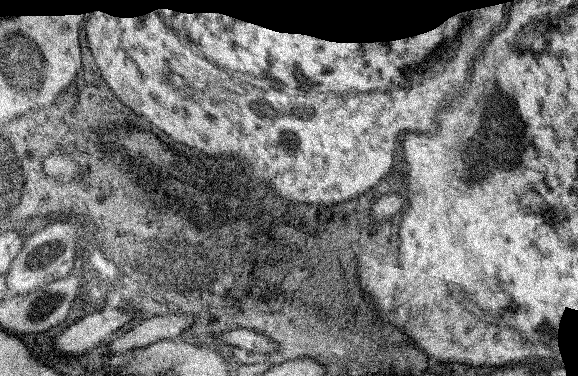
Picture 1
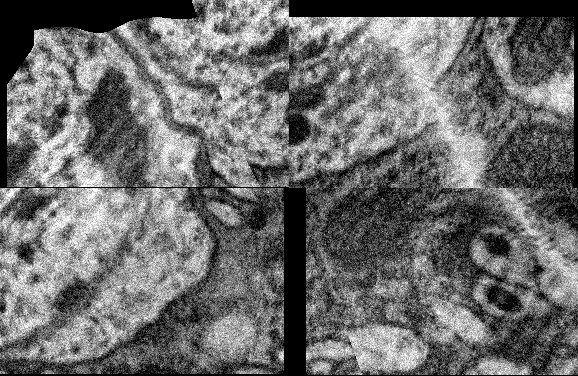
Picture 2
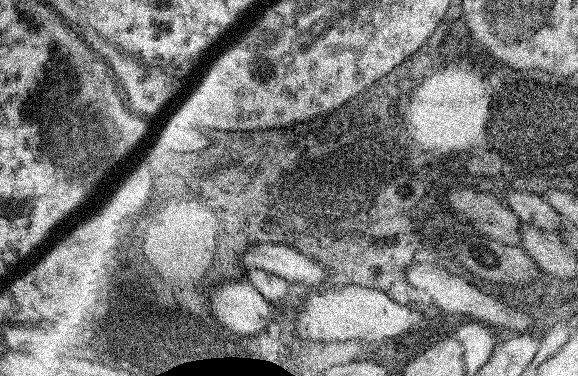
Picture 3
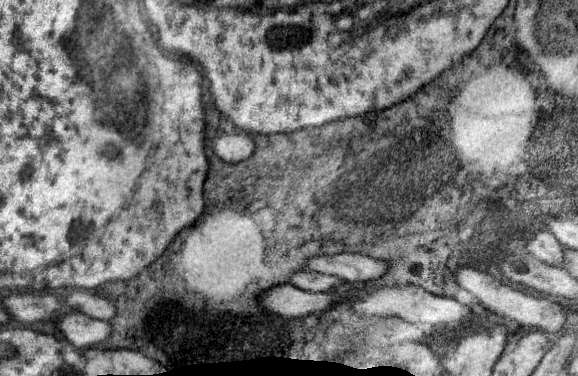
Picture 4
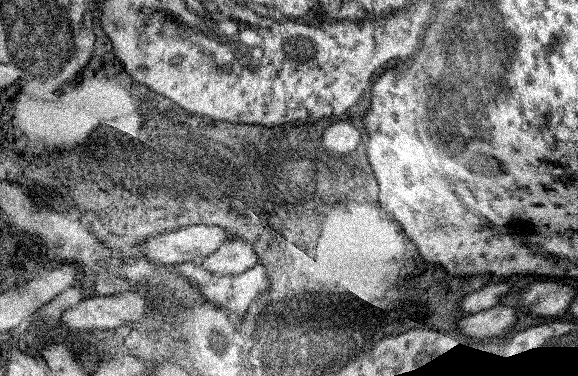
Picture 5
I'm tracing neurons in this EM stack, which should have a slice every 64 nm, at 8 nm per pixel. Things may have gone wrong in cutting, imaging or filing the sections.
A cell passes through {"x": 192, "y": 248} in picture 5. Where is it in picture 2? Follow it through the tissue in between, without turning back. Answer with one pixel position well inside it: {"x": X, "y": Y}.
{"x": 336, "y": 351}

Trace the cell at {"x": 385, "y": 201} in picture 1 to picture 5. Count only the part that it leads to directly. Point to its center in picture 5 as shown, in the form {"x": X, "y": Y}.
{"x": 340, "y": 138}

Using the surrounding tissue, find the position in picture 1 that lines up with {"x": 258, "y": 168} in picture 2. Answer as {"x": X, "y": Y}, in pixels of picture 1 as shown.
{"x": 331, "y": 206}

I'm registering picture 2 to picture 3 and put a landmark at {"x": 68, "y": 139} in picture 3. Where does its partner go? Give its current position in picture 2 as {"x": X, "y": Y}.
{"x": 118, "y": 139}

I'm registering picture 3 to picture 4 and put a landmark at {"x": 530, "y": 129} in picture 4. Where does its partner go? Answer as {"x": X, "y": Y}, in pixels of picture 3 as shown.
{"x": 493, "y": 111}

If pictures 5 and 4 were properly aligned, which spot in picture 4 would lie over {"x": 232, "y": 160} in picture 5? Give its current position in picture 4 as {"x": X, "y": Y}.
{"x": 364, "y": 159}

